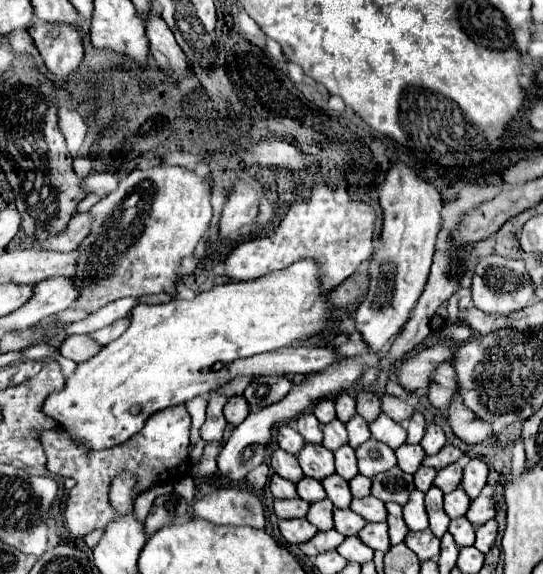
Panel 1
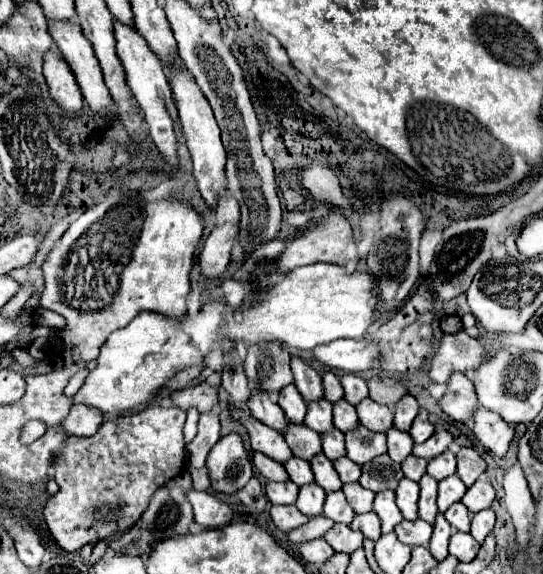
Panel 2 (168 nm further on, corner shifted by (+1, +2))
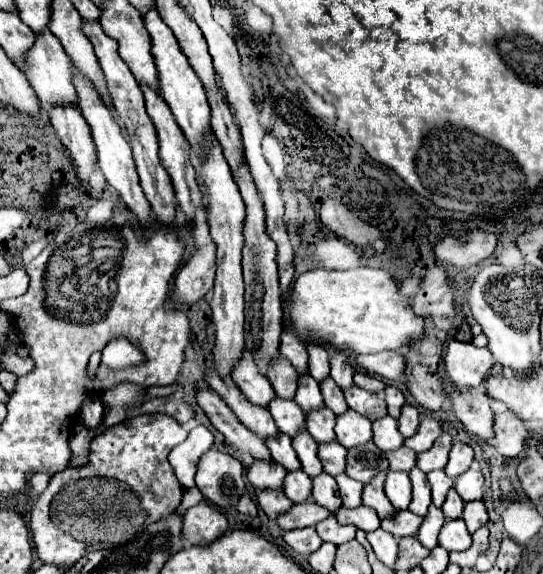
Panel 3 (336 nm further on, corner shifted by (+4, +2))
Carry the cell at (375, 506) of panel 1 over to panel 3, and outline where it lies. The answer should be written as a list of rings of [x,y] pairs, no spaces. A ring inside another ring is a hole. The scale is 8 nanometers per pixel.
[[[336,476],[338,482],[338,492],[342,498],[342,506],[346,508],[358,508],[362,504],[362,490],[364,484],[360,484],[358,480],[352,480],[350,476]]]

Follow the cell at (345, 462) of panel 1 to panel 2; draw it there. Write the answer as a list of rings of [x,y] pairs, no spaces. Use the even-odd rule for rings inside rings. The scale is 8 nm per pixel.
[[[333,428],[331,432],[321,434],[321,446],[323,446],[323,454],[325,454],[329,460],[337,460],[337,458],[345,456],[343,432],[339,432],[337,428]]]

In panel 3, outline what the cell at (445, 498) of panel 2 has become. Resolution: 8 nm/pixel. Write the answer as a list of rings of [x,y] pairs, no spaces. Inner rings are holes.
[[[436,470],[436,472],[430,472],[428,474],[428,482],[432,486],[432,504],[436,508],[440,508],[444,504],[446,496],[448,496],[450,488],[454,488],[454,482],[456,480],[450,478],[450,476],[446,476],[444,470]]]

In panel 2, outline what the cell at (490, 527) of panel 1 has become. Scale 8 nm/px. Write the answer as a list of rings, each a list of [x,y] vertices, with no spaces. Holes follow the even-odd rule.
[[[487,508],[487,510],[483,510],[483,512],[477,512],[477,514],[473,514],[473,518],[471,518],[471,530],[469,530],[469,534],[471,534],[479,544],[483,544],[485,536],[493,530],[493,524],[495,524],[495,512],[493,512],[491,508]]]

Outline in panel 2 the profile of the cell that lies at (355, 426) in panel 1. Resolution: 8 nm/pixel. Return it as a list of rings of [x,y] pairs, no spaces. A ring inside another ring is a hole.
[[[337,400],[333,404],[333,424],[341,430],[341,432],[347,432],[351,428],[357,426],[357,412],[355,412],[355,406],[347,404],[347,400]]]

